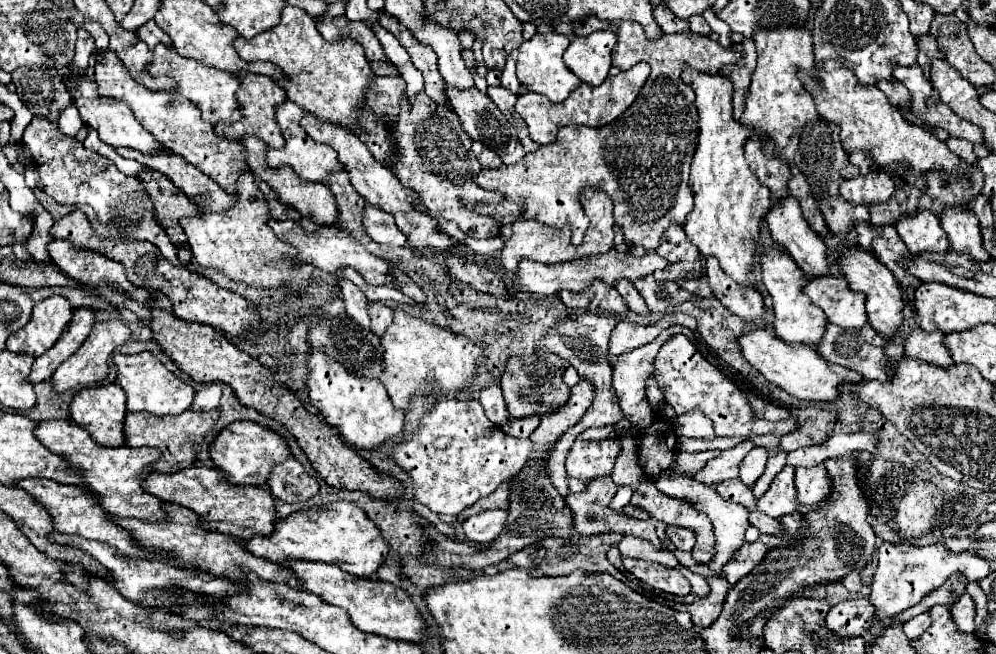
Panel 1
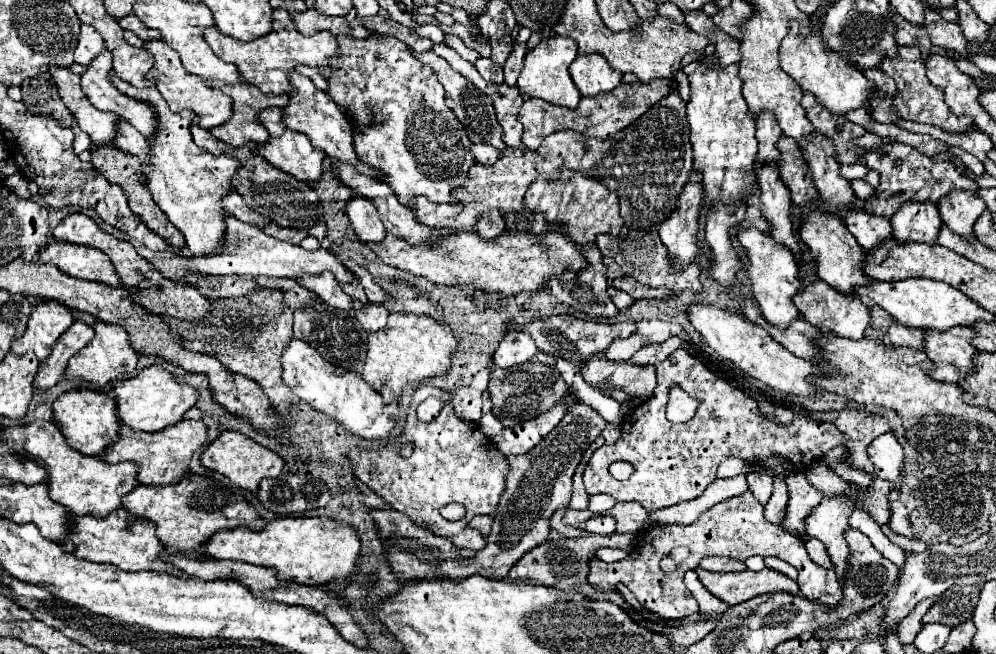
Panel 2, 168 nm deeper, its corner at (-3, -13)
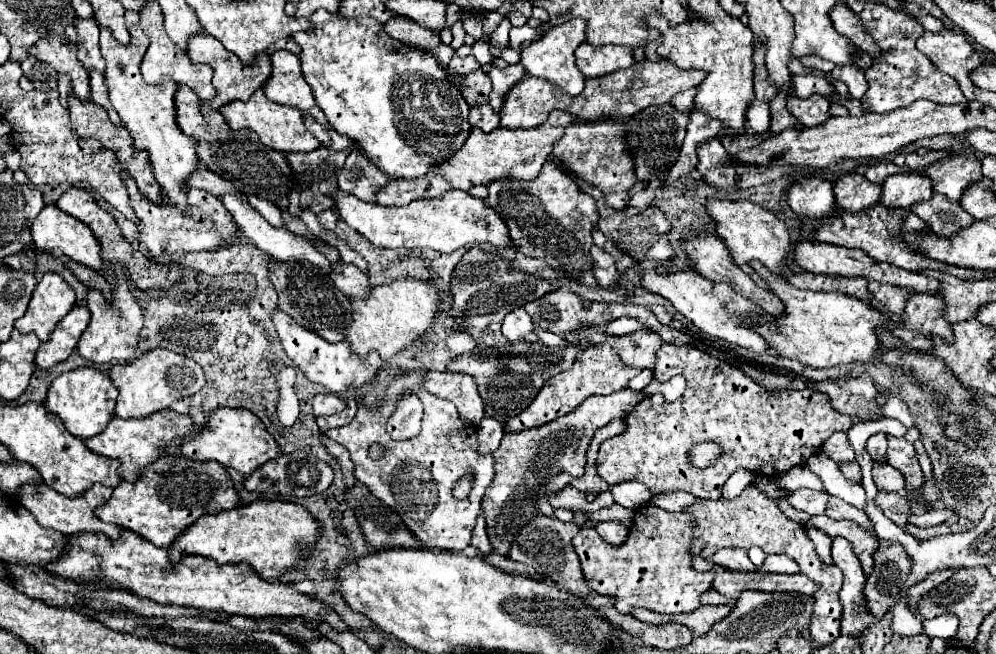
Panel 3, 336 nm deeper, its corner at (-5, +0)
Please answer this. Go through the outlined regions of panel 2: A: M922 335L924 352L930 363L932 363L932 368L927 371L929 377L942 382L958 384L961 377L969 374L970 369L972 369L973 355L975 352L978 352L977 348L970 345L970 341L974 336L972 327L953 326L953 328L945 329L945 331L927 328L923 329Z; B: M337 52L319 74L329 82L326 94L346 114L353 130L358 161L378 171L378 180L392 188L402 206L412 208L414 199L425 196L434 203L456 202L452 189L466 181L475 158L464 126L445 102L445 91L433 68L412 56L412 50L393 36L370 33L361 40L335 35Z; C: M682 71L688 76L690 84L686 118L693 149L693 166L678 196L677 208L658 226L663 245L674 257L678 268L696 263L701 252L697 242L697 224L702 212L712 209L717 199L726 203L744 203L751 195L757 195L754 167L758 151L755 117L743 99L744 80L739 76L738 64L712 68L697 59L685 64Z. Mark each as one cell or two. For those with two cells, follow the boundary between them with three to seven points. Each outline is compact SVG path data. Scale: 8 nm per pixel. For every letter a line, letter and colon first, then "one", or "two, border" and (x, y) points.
A: one
B: one
C: two, border (693, 166), (701, 174), (703, 211)

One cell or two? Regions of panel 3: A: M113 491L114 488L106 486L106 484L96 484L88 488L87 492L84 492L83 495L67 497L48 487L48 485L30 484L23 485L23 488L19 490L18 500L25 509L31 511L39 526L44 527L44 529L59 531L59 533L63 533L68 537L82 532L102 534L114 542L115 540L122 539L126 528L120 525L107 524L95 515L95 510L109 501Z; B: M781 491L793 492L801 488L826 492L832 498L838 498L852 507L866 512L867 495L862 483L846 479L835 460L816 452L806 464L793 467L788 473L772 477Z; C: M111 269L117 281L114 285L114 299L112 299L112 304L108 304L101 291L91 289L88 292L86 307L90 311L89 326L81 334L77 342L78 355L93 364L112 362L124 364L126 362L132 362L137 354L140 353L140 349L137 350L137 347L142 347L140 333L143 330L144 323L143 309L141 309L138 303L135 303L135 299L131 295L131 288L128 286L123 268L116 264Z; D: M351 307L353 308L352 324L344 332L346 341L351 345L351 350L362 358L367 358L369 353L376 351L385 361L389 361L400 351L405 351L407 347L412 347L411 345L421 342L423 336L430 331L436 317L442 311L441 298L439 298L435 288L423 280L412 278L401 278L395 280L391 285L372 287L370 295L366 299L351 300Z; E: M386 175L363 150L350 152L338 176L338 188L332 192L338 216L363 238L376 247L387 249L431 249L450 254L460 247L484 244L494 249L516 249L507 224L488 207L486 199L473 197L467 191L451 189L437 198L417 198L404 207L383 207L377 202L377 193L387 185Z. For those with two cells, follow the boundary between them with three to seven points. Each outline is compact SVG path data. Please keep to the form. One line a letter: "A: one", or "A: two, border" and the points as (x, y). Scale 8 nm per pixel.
A: one
B: two, border (806, 464), (818, 477), (825, 491)
C: one
D: one
E: two, border (338, 189), (353, 194), (366, 202), (377, 204)

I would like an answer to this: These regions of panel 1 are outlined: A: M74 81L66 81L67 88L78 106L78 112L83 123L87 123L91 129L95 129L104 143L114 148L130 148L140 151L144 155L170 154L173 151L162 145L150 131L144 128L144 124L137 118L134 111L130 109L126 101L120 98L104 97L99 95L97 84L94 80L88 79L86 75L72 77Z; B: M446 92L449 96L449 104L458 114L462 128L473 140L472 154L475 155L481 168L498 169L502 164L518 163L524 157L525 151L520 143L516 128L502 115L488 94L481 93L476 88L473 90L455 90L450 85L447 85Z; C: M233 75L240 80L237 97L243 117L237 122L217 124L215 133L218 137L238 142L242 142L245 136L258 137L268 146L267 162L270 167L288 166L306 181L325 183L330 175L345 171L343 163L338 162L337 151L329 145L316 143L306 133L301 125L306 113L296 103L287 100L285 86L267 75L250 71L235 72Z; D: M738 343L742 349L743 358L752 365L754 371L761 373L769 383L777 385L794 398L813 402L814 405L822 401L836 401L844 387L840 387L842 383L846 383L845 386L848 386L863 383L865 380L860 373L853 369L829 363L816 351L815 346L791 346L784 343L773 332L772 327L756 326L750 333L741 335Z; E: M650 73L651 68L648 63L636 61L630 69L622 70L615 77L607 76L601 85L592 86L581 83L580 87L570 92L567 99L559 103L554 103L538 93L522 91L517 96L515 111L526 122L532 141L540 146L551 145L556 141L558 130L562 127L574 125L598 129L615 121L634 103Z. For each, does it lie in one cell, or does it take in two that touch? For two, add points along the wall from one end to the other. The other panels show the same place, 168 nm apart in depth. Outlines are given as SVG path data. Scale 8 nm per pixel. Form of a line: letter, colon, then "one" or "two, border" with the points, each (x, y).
A: one
B: two, border (473, 141), (479, 140), (483, 142), (502, 163)
C: two, border (287, 100), (275, 109), (274, 116), (284, 144), (280, 148), (268, 149)
D: one
E: one

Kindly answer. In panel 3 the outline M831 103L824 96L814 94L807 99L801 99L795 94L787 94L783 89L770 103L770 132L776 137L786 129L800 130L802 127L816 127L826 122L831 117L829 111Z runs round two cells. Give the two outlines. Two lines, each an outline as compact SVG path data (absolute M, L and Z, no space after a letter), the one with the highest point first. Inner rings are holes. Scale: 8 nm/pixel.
M778 90L777 95L770 103L770 132L769 135L776 137L786 129L794 128L800 130L803 126L800 121L787 110L787 91Z
M795 94L788 95L787 110L800 121L803 127L816 127L831 117L831 103L824 96L814 94L801 99Z

